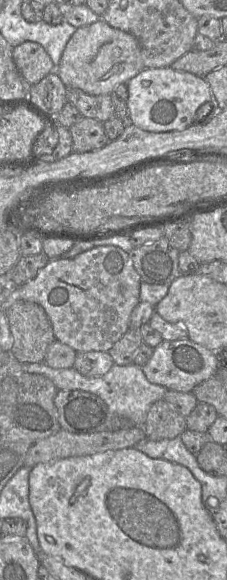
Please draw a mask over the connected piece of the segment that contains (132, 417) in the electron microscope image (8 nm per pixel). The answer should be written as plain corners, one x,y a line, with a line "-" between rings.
24,363
23,372
29,374
40,374
49,378
58,390
81,390
100,397
108,408
119,416
128,419
134,427
141,427
146,420
150,407
157,401
163,400
168,391
165,387
150,383
142,367
136,365
113,365
103,376
89,378
79,373
75,368
54,369
45,364

